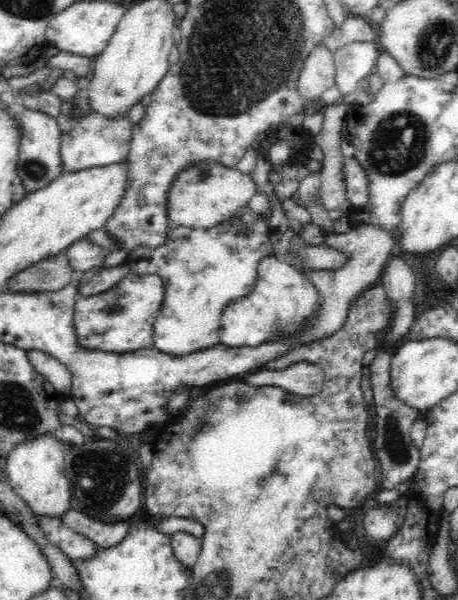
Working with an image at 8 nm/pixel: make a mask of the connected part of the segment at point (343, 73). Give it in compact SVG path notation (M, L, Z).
M353 42L332 52L336 69L335 85L342 96L359 91L364 81L375 72L380 51L376 42Z

